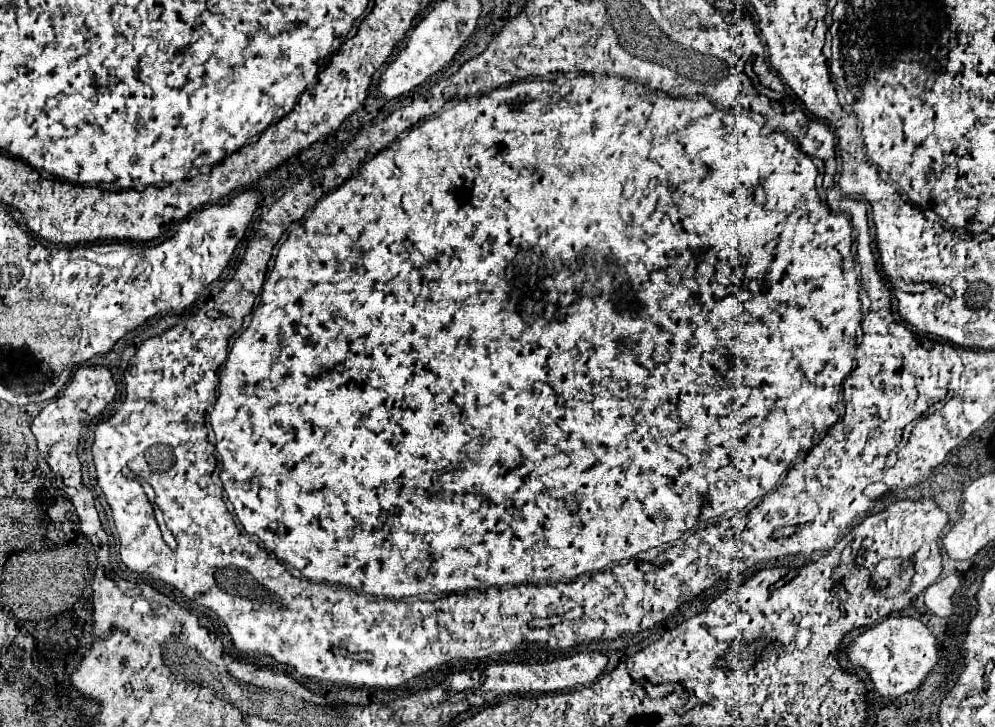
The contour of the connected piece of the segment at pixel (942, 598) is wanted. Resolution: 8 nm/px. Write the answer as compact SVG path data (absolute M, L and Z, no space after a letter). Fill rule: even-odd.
M959 574L949 575L931 587L925 589L925 605L937 615L937 617L951 617L955 611L955 595L961 587L961 576Z

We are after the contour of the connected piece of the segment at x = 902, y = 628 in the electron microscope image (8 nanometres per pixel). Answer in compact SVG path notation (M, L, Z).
M910 616L887 617L879 625L861 633L847 649L847 659L863 667L877 693L885 697L899 697L919 689L933 667L939 663L939 643L922 622Z

